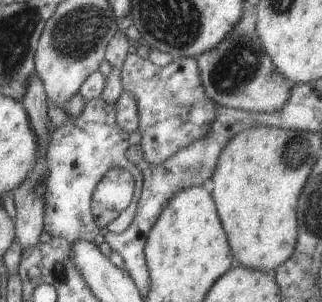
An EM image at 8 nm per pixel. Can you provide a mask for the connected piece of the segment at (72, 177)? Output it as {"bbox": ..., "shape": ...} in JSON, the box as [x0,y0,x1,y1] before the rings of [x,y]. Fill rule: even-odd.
{"bbox":[44,96,143,243],"shape":[[[101,96],[86,101],[86,106],[81,115],[76,118],[69,116],[69,121],[63,127],[57,127],[55,132],[49,134],[49,145],[45,156],[48,174],[45,180],[47,191],[45,194],[44,232],[48,232],[53,237],[68,239],[71,243],[80,239],[93,242],[99,233],[99,226],[96,224],[92,212],[93,192],[96,185],[111,168],[125,168],[132,173],[136,181],[134,200],[139,200],[141,190],[143,189],[143,172],[133,162],[130,162],[130,159],[127,157],[131,151],[128,138],[129,134],[122,130],[122,127],[117,123],[115,104],[109,105],[105,103]]]}

